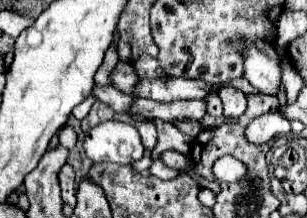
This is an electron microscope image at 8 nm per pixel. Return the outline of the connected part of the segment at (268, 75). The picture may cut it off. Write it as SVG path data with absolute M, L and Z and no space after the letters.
M255 40L253 44L243 42L243 76L255 86L261 94L275 94L279 92L281 70L279 70L279 56L265 40Z

